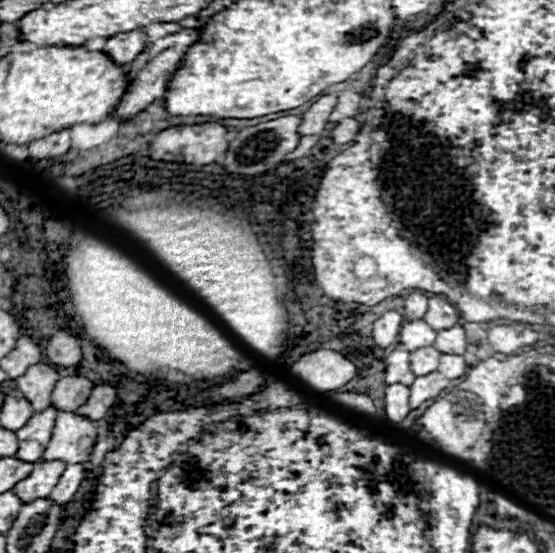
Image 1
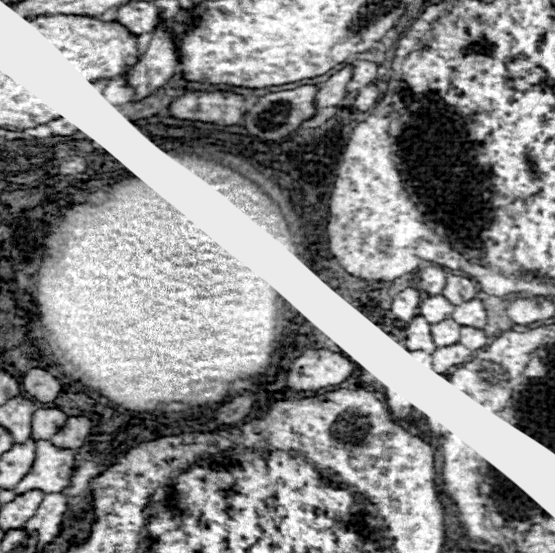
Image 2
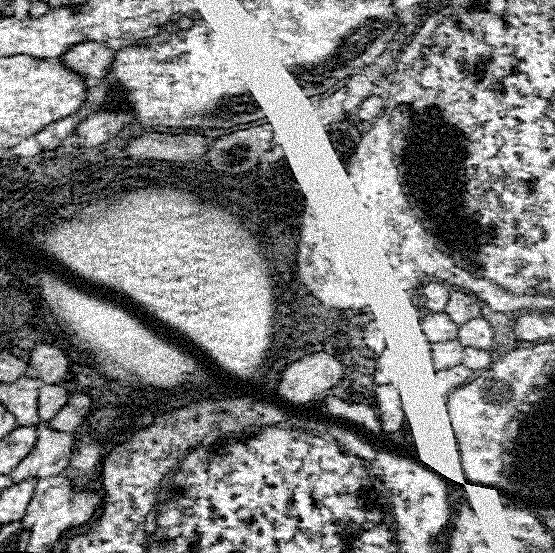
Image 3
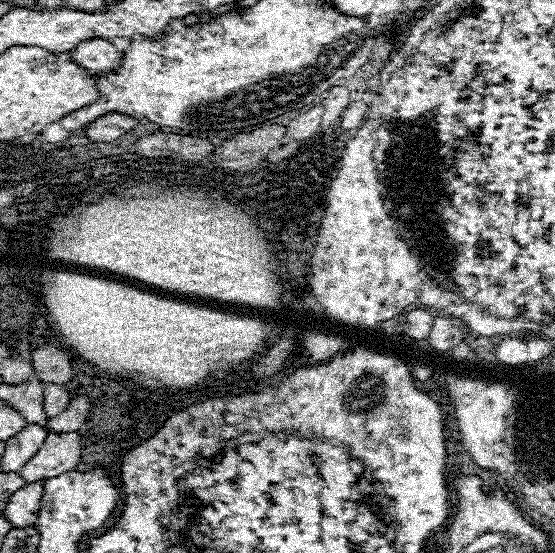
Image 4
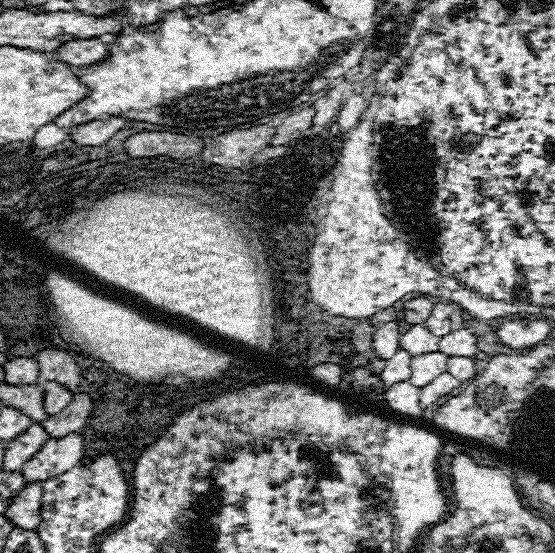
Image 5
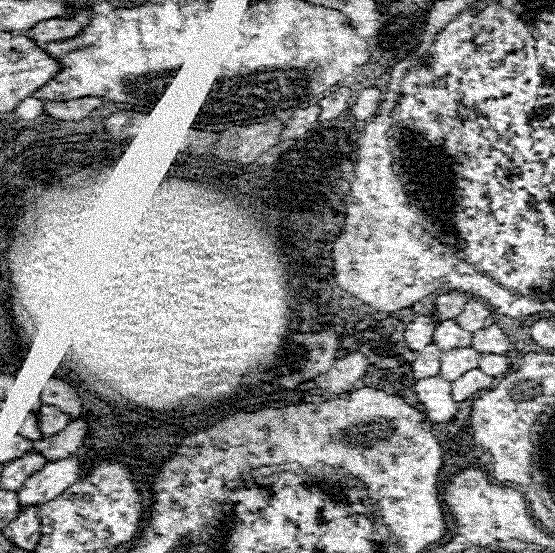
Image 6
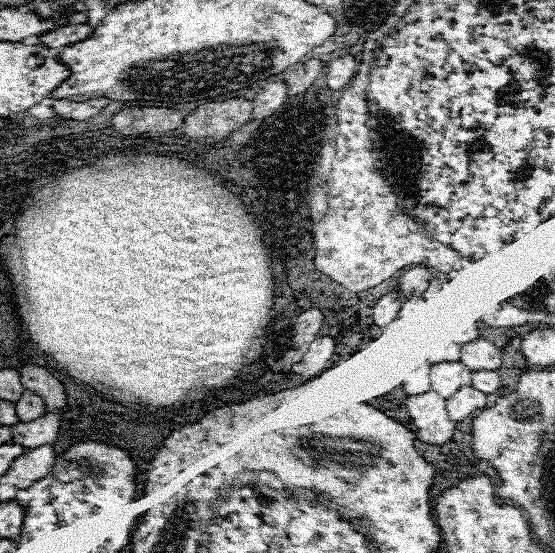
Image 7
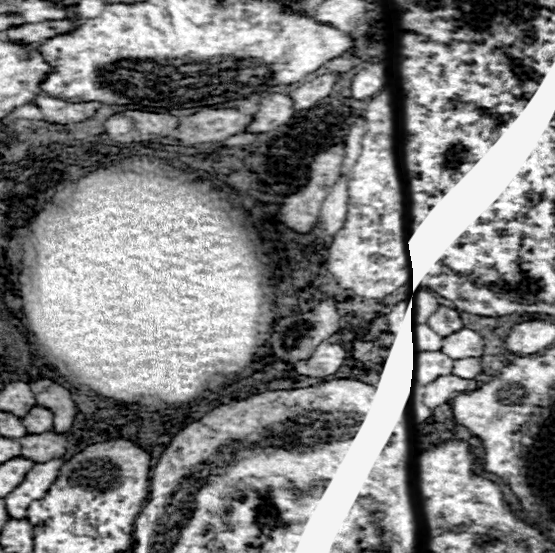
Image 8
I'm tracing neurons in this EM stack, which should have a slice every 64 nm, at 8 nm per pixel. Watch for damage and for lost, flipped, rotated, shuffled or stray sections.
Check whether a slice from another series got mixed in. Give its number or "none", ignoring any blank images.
none

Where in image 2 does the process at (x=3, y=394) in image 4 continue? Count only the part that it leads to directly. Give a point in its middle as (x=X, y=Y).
(x=16, y=416)

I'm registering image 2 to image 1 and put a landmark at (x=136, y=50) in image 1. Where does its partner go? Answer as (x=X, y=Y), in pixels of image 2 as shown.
(x=159, y=19)

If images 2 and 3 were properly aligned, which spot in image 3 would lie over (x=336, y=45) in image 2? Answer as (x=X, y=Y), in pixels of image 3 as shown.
(x=337, y=61)

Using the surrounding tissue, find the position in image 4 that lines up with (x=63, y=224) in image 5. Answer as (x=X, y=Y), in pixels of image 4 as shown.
(x=72, y=216)

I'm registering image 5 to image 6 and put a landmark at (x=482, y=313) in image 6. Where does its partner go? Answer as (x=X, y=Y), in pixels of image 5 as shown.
(x=450, y=317)

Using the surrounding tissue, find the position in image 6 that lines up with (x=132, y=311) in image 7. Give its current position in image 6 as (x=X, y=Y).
(x=145, y=323)

